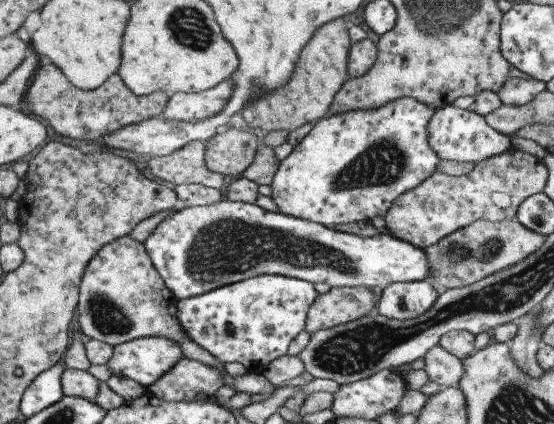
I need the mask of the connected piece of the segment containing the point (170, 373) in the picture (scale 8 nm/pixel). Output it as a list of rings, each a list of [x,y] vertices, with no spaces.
[[[183,357],[145,389],[155,397],[168,402],[194,402],[195,400],[213,400],[215,392],[223,384],[219,370],[199,360]]]

